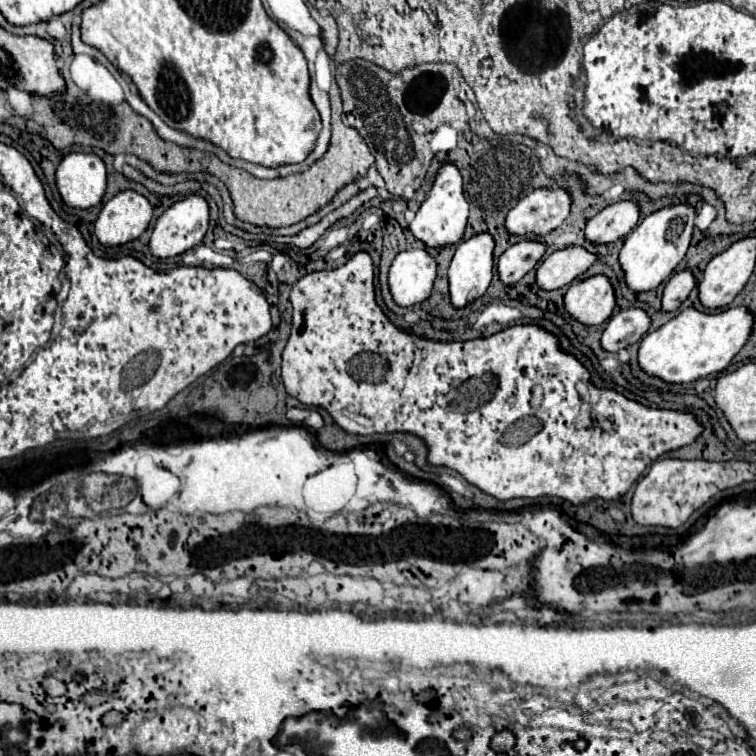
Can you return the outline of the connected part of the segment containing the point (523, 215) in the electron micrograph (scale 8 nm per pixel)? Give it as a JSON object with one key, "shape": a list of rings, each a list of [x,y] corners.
{"shape":[[[539,188],[517,202],[507,214],[511,234],[547,234],[563,224],[569,216],[571,196],[567,188]]]}

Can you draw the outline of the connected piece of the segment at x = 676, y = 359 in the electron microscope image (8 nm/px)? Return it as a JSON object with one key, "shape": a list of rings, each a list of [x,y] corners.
{"shape":[[[743,306],[719,310],[719,312],[701,312],[697,308],[685,308],[667,324],[649,332],[639,346],[639,364],[641,368],[665,382],[693,382],[707,378],[711,374],[723,372],[735,354],[751,338],[751,326],[755,324],[755,314],[747,314]]]}

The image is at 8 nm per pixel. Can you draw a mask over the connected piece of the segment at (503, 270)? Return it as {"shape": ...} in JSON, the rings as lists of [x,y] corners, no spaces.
{"shape":[[[525,238],[509,246],[497,262],[497,272],[501,282],[507,286],[519,282],[531,268],[535,268],[535,264],[543,258],[545,252],[547,252],[547,244],[541,240]]]}

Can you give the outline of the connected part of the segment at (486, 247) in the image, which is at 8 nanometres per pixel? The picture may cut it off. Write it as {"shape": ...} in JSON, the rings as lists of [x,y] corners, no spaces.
{"shape":[[[489,232],[461,240],[449,266],[449,292],[455,308],[481,298],[493,278],[495,238]]]}

